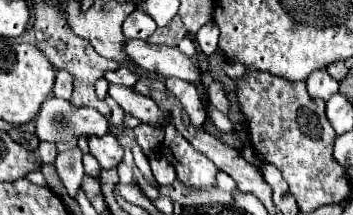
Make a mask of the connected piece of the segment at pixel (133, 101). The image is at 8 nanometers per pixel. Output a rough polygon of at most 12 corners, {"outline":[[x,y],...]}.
{"outline":[[110,86],[110,96],[126,114],[150,126],[164,126],[162,110],[126,86]]}

